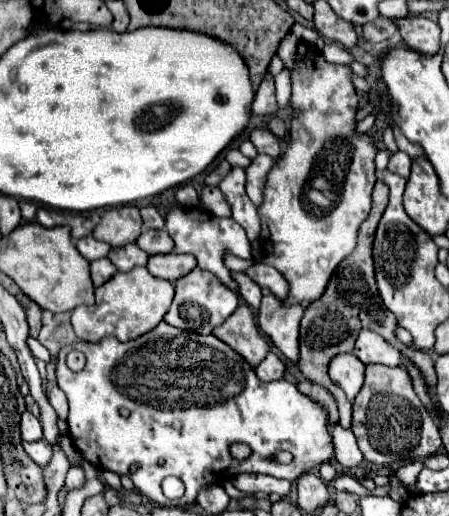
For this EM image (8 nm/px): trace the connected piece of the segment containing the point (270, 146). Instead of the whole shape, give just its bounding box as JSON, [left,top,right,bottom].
[250,128,280,158]

